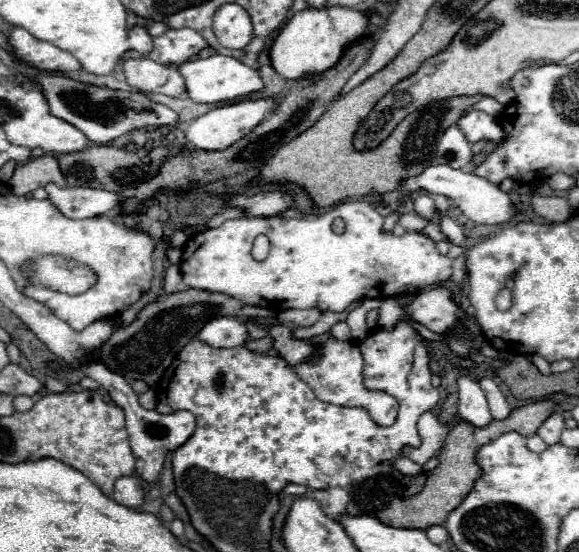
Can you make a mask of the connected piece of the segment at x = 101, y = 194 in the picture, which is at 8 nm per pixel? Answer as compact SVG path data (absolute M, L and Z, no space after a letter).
M48 183L46 191L48 199L70 219L104 215L124 203L118 193L92 187L56 187L54 183Z

